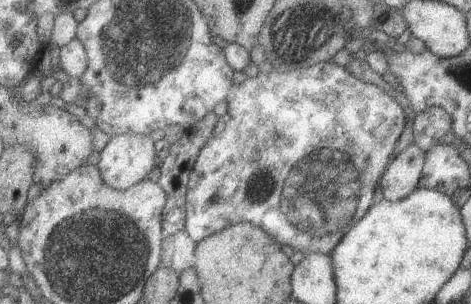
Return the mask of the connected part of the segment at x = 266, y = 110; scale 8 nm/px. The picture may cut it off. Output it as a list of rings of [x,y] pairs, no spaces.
[[[330,61],[290,73],[275,72],[274,69],[270,69],[267,72],[260,72],[256,77],[247,77],[242,83],[237,83],[232,87],[228,96],[229,112],[223,118],[219,117],[219,124],[217,124],[213,136],[209,138],[209,142],[205,144],[205,148],[201,150],[197,164],[194,166],[193,174],[191,174],[186,206],[187,232],[193,237],[193,240],[199,242],[199,240],[203,240],[203,238],[207,238],[207,236],[211,236],[211,234],[215,234],[219,230],[222,231],[230,226],[245,223],[245,220],[247,220],[247,222],[251,222],[255,226],[265,228],[281,244],[291,246],[294,251],[298,250],[304,255],[309,253],[332,255],[335,252],[335,248],[341,244],[341,240],[345,238],[345,235],[351,232],[351,228],[355,228],[355,224],[374,206],[376,199],[380,196],[379,192],[383,176],[387,174],[387,170],[389,170],[396,157],[393,155],[395,146],[397,146],[403,130],[407,130],[405,129],[407,116],[403,106],[387,93],[375,84],[361,82],[353,72],[349,72],[344,66],[332,64]]]

